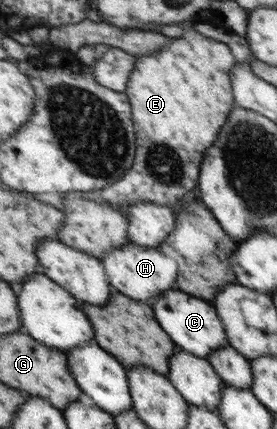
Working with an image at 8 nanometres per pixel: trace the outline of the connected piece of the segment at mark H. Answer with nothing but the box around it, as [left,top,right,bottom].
[101,241,179,306]

